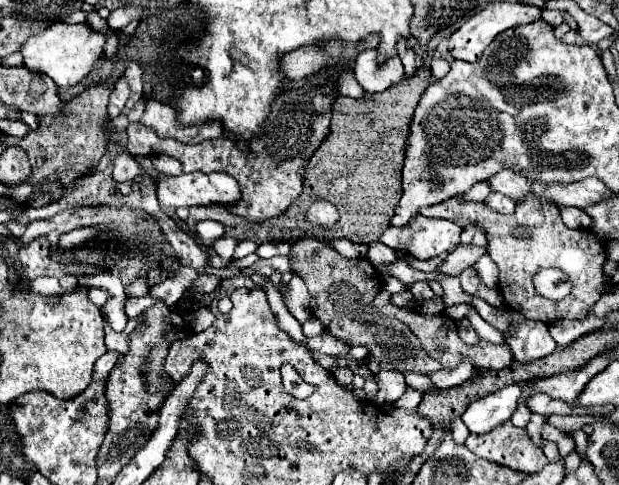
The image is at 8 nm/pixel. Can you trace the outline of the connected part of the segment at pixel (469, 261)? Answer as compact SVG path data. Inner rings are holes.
M458 243L458 245L454 247L454 251L448 253L446 263L442 265L440 273L446 273L446 275L460 275L462 269L472 267L472 265L478 261L478 257L482 257L484 253L488 253L486 247L476 247L476 245L470 245L470 243L468 243L468 245Z

